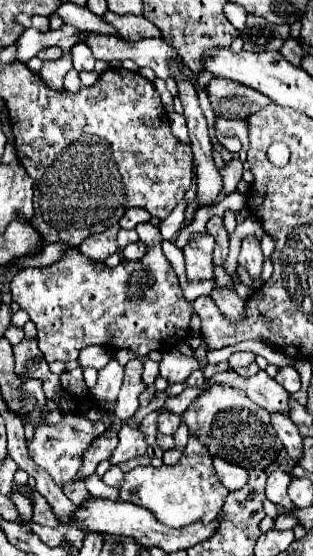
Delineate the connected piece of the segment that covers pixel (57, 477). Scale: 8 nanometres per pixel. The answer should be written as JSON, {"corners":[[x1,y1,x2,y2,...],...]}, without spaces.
{"corners":[[66,411,62,413,60,423,56,423,54,427,40,425,34,429,34,437,28,441,28,455,34,459,38,467,48,471,54,477,54,481,58,481,60,487,64,487,66,483,74,481,74,475,78,473,78,467,82,463,82,451,86,451,86,447,104,431,106,428,102,421,93,422,82,413]]}

